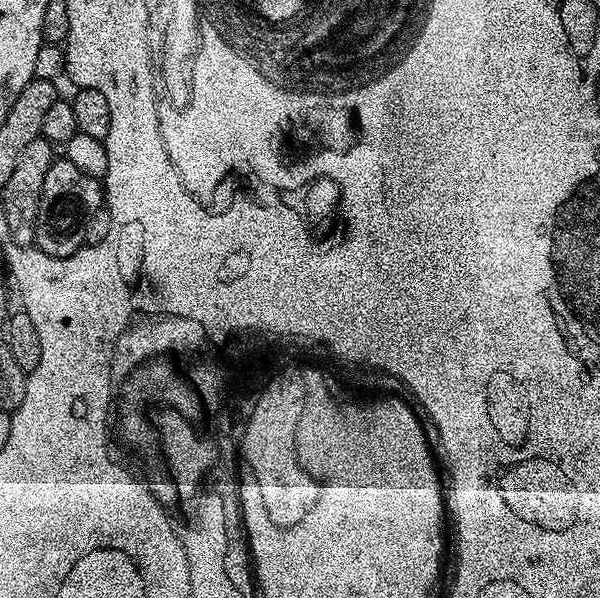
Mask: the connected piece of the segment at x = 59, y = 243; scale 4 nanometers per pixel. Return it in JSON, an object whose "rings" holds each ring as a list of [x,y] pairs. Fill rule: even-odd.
{"rings":[[[53,160],[50,171],[46,171],[46,180],[42,182],[42,192],[38,199],[35,248],[55,257],[65,257],[78,251],[85,244],[83,235],[86,219],[94,205],[94,200],[88,193],[99,194],[101,189],[101,182],[97,178],[78,171],[69,161]]]}

